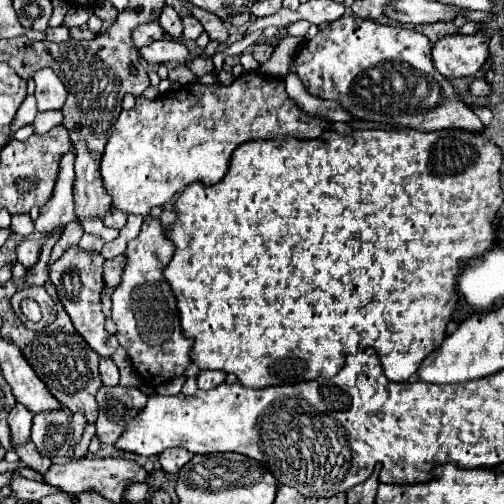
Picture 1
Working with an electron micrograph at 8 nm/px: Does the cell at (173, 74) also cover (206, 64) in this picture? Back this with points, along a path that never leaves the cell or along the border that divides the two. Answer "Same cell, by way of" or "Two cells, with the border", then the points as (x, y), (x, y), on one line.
Two cells, with the border (184, 64), (189, 70), (191, 70), (191, 72), (195, 75), (195, 78), (197, 80)

